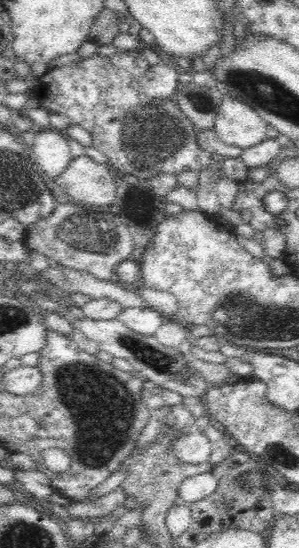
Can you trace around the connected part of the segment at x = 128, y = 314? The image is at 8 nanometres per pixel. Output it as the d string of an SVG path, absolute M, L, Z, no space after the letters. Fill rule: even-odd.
M128 307L122 311L117 319L134 333L143 336L155 336L166 320L153 307Z

